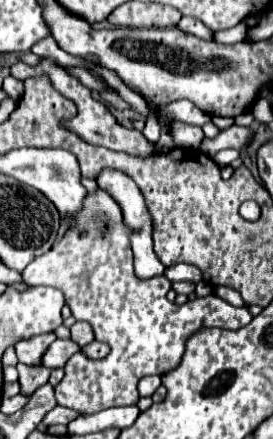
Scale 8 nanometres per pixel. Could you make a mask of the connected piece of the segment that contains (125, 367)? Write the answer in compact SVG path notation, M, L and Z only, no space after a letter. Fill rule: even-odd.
M102 188L86 194L82 212L78 212L78 224L74 224L50 252L36 258L22 272L22 278L30 286L42 284L60 288L72 316L90 322L96 340L112 348L104 360L88 360L78 352L64 368L66 376L56 386L56 400L60 406L82 414L136 404L140 398L136 388L138 380L174 370L182 360L186 340L192 332L202 328L238 330L254 318L246 306L234 308L216 294L188 300L182 306L174 304L166 298L170 290L170 280L166 276L154 276L150 280L136 278L130 252L130 228L122 224L118 202Z

